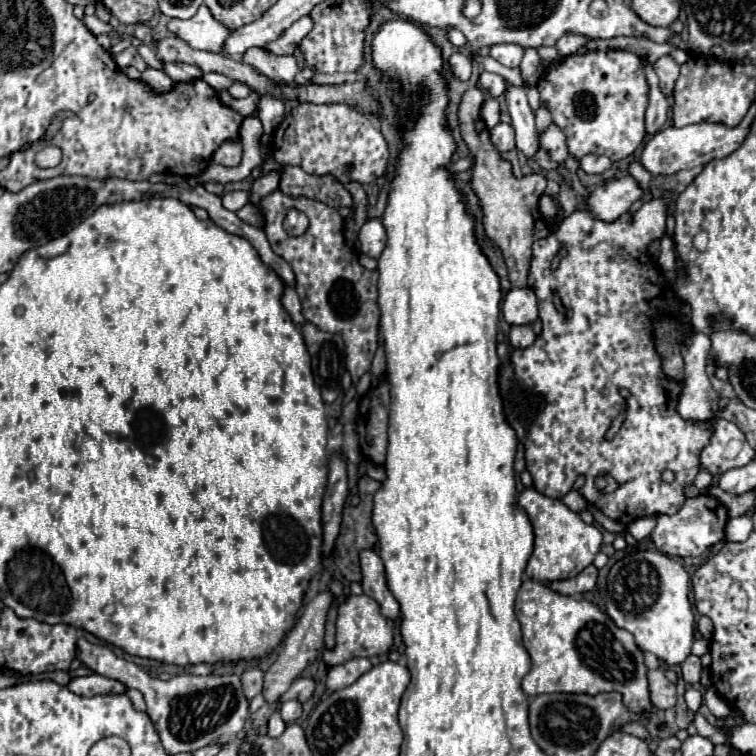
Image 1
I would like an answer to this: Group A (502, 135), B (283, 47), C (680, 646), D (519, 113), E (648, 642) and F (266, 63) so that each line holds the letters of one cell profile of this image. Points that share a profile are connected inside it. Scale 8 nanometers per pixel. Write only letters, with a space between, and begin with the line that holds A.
A
B
C E
D
F

